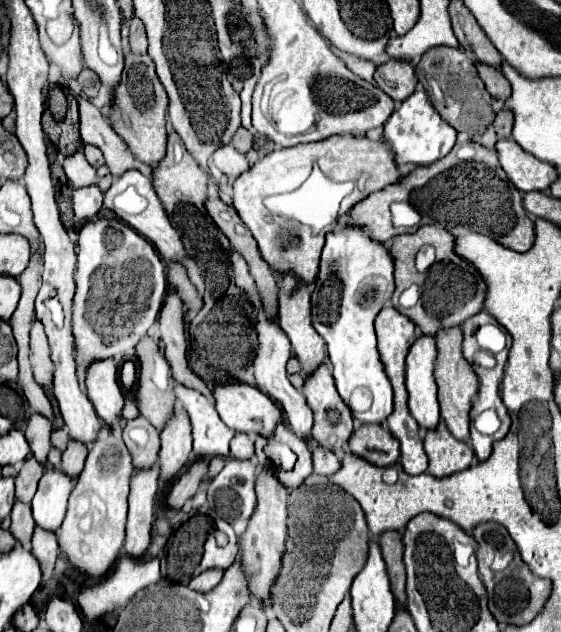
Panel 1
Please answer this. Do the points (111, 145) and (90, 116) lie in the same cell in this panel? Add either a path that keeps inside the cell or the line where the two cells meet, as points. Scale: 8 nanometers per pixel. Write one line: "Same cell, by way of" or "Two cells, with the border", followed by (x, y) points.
Same cell, by way of (112, 143)

